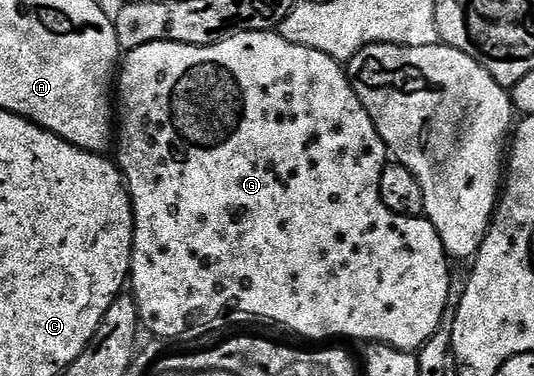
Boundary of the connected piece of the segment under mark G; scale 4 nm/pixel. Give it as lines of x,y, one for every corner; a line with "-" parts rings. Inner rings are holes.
277,31
268,32
235,32
227,40
221,40
218,44
208,46
196,46
195,44
177,44
171,40
160,42
148,42
136,50
125,53
120,64
120,71
116,76
116,148
118,144
118,156
116,163
122,170
127,188
130,189
130,204
134,208
134,252
130,256
129,287
136,306
138,307
138,319
141,327
146,328
154,336
162,340
178,340
190,332
190,324
206,324
225,312
243,312
243,317
257,318
262,322
277,324
287,332
298,338
305,338
315,342
330,342
333,336
347,336
350,340
366,340
370,344
387,344
393,348
403,348
405,352
414,352
426,344
441,324
444,315
445,304
448,302
449,280
452,271
448,263
448,257
444,246
440,242
440,234
432,226
432,222
422,216
401,216
388,206
380,198
380,174
386,169
388,163
388,149
386,143
380,138
372,118
366,107
360,102
356,90
350,85
350,77
347,69
337,60
333,60
328,54
320,50
312,50
308,46
296,46
296,42
288,42

